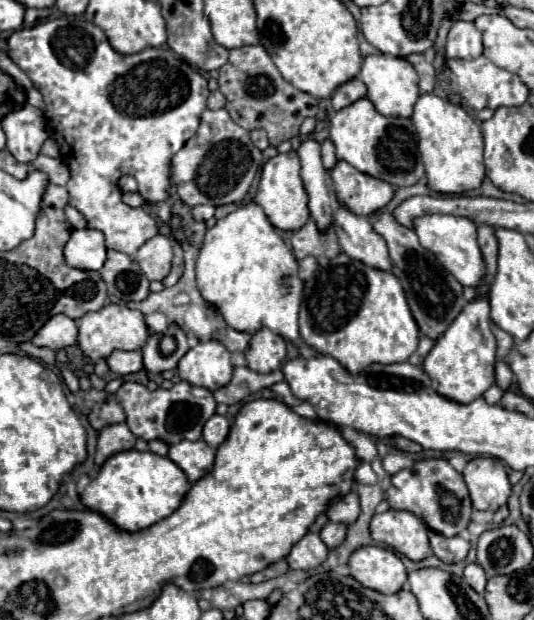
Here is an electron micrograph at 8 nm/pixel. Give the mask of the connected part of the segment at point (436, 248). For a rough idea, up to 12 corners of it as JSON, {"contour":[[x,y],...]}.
{"contour":[[454,214],[416,218],[420,244],[462,284],[482,286],[476,224]]}

